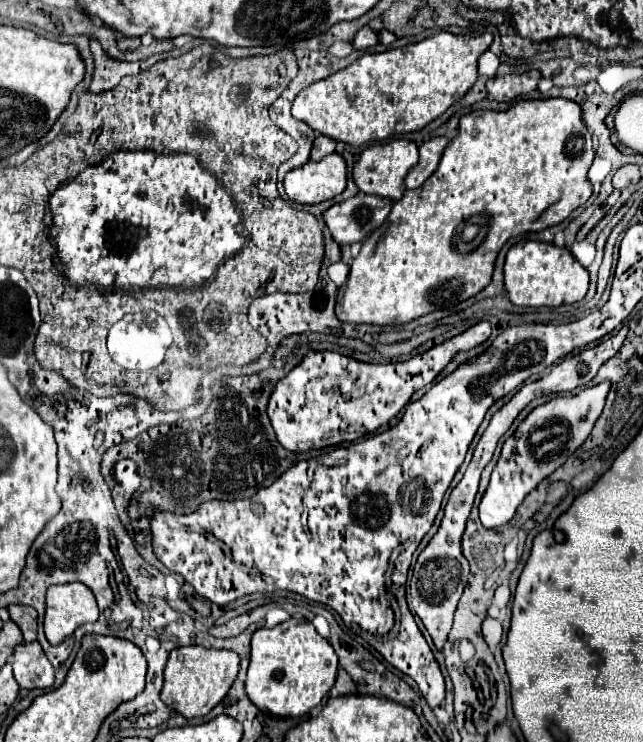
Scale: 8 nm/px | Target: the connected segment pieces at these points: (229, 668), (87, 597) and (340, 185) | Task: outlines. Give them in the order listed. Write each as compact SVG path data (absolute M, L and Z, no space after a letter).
M200 645L178 647L168 655L168 663L164 669L164 687L160 699L176 713L186 719L202 717L212 711L228 693L234 683L240 667L240 657L234 651L226 649L206 649Z
M84 583L52 585L46 593L44 633L50 645L62 643L84 623L98 619L98 605L94 593Z
M338 153L320 161L308 161L284 177L288 199L296 203L322 203L346 189L346 163Z

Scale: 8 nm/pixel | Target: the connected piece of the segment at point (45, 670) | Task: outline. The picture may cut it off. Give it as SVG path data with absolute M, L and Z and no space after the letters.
M38 641L20 643L14 649L14 679L22 689L48 689L54 685L54 667Z

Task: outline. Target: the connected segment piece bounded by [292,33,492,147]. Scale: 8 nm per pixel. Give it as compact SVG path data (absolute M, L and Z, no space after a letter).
M438 33L420 43L411 43L401 48L393 48L384 53L364 53L346 69L312 83L300 95L296 95L292 105L292 115L304 123L308 123L316 133L332 137L336 141L344 141L348 145L360 147L372 139L384 141L392 135L402 135L410 131L424 129L430 121L440 117L454 101L462 99L468 89L478 79L478 57L490 47L492 35L452 35Z

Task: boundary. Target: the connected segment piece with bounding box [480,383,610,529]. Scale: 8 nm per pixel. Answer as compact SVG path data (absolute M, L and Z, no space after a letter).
M610 383L584 389L576 395L558 395L552 401L536 407L516 429L516 433L504 441L500 459L492 471L490 485L480 501L480 521L484 527L494 529L508 523L524 497L538 487L542 479L552 475L566 459L586 441L596 419L602 413L604 399L610 391Z

